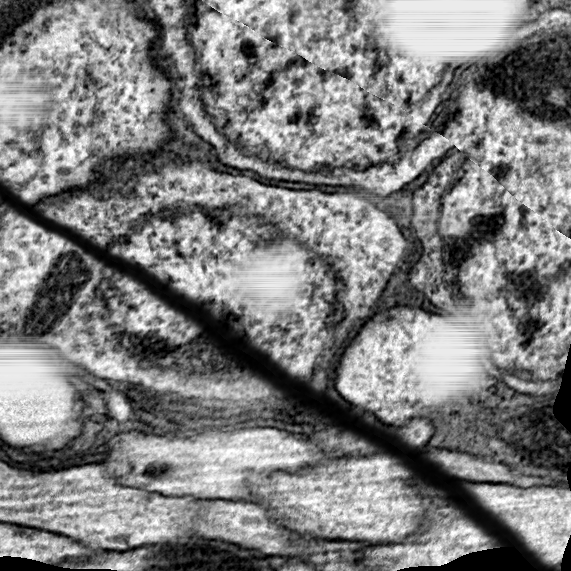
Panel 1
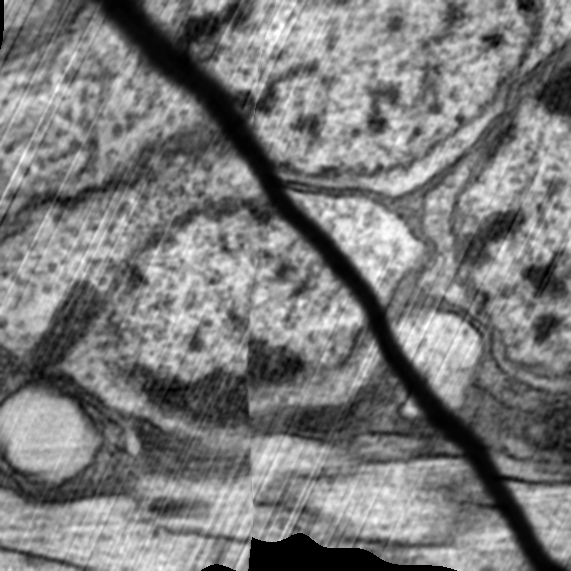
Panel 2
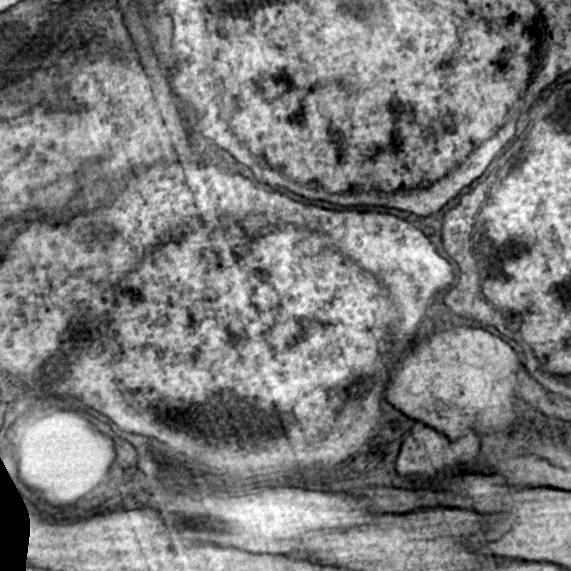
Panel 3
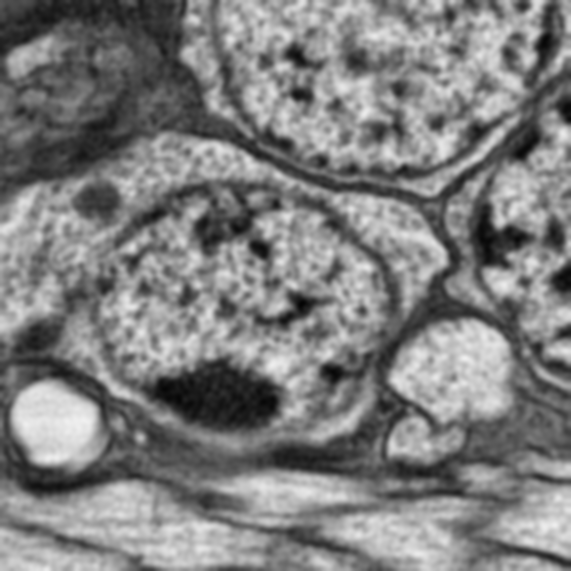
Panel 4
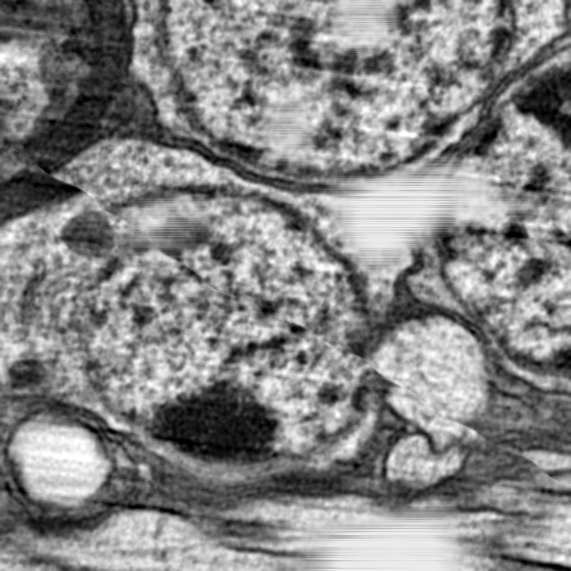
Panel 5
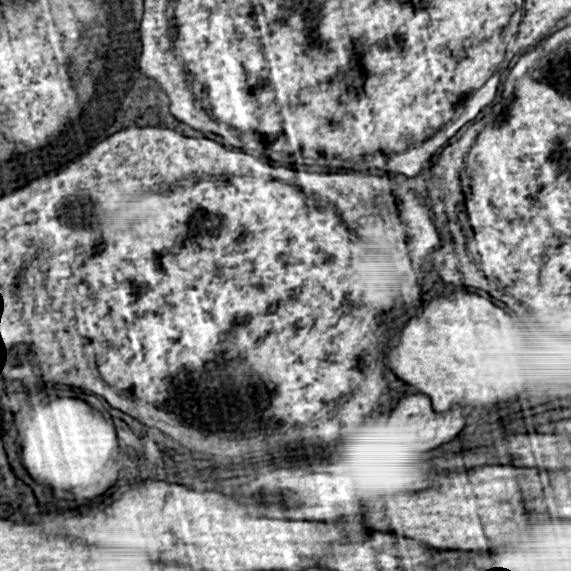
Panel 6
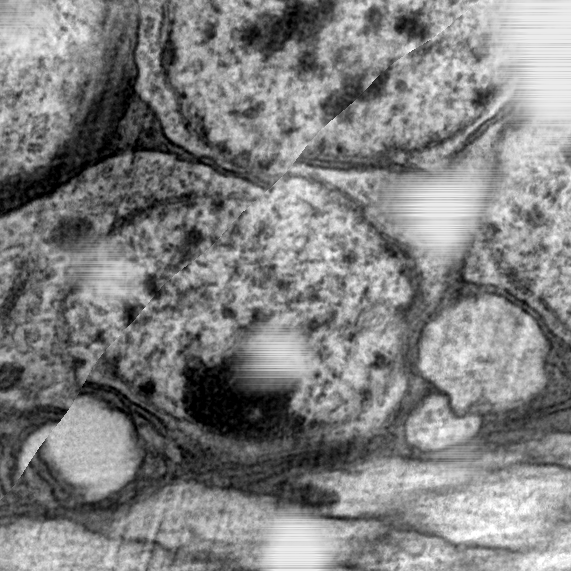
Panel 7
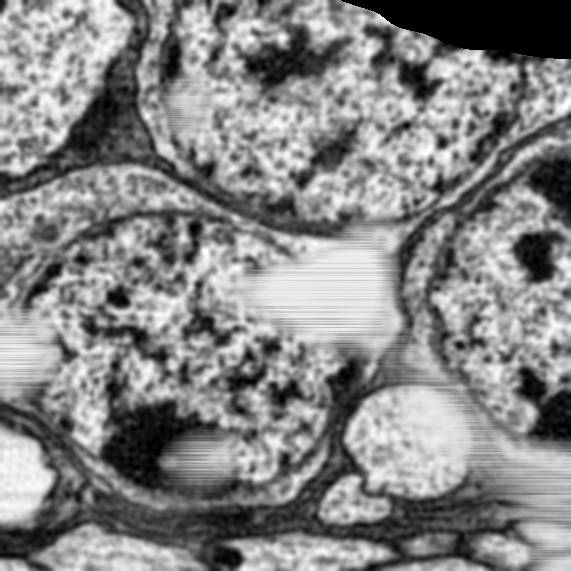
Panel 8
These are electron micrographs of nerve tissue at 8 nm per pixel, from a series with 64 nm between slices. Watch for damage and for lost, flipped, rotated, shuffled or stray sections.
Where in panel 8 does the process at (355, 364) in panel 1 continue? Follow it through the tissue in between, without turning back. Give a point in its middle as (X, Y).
(411, 441)

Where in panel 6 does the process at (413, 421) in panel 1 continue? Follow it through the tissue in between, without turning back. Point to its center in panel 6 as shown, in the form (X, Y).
(414, 426)

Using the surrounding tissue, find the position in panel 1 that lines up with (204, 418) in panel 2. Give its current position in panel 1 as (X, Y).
(198, 377)

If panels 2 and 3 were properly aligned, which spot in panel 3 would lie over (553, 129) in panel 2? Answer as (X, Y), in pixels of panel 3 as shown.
(562, 151)

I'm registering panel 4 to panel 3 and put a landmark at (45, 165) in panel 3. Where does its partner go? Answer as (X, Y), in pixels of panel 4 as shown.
(49, 128)

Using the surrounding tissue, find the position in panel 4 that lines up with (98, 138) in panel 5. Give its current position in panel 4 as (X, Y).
(141, 126)

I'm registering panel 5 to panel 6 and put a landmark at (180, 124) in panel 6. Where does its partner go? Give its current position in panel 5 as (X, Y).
(164, 134)

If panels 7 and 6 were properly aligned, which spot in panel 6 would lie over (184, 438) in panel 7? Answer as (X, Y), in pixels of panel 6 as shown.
(166, 442)

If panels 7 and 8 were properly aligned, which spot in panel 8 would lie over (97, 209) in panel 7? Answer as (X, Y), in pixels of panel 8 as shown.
(76, 213)

